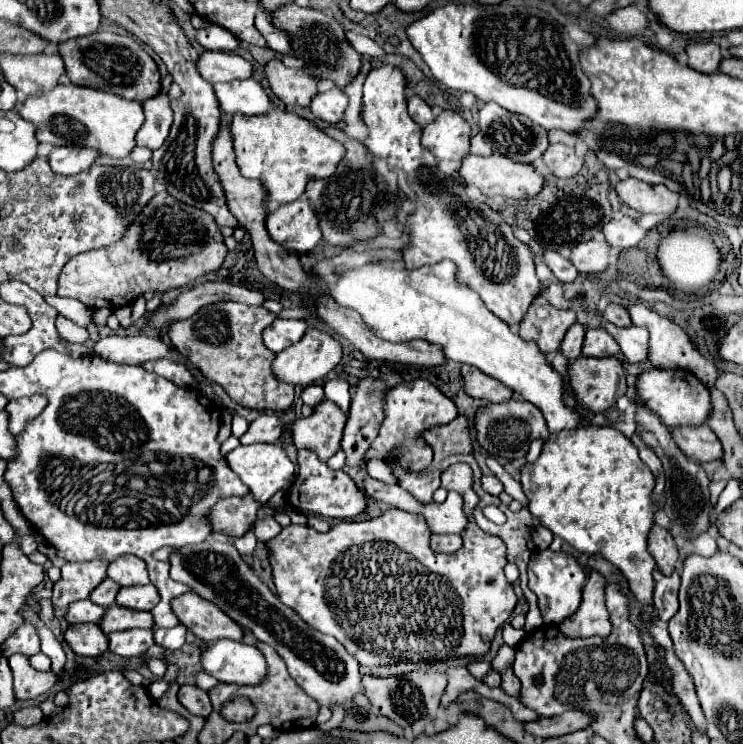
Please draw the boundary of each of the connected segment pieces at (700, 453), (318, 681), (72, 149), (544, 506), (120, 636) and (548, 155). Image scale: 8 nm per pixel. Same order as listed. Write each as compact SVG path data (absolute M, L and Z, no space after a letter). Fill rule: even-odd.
M674 428L672 434L676 436L676 444L680 444L682 452L694 456L698 462L712 462L722 460L724 450L718 436L708 428Z
M206 538L200 544L176 548L168 562L170 576L174 580L186 584L198 596L214 602L224 614L228 614L242 628L250 630L260 642L270 644L286 662L286 668L296 684L300 684L300 688L318 704L342 704L346 710L354 708L352 696L360 692L362 680L358 662L336 638L310 628L296 612L292 612L292 608L284 606L280 598L256 576L252 566L238 554L232 540L216 542Z
M58 146L50 152L48 160L52 164L52 170L56 174L72 176L78 172L84 172L92 166L92 162L100 156L98 150L94 148L84 148L84 146Z
M610 426L564 430L544 444L542 454L536 462L526 462L520 472L520 482L528 498L530 514L538 518L542 526L550 528L556 536L566 540L574 550L586 554L602 554L606 560L616 564L628 578L630 590L636 600L652 606L654 558L646 548L646 538L654 524L654 508L650 498L650 492L654 488L654 476L640 460L634 444Z
M124 630L124 632L112 632L110 638L110 650L122 658L138 658L142 656L152 644L152 630Z
M550 144L548 152L544 152L544 162L558 178L572 178L580 172L584 160L576 156L572 146L566 144Z

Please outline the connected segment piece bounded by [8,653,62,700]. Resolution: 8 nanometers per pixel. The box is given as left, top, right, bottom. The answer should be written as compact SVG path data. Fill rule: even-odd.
M12 654L8 658L10 670L14 674L14 694L16 700L32 700L54 688L62 676L54 676L54 672L38 672L30 666L24 654Z

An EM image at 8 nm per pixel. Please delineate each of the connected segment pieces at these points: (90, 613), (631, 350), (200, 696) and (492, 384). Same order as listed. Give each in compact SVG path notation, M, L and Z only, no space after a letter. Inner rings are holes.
M80 600L70 604L70 608L66 610L66 620L70 624L78 624L78 622L100 622L104 616L104 608L96 606L90 600Z
M606 324L606 330L620 344L622 354L630 362L644 362L644 360L648 360L648 346L650 346L648 340L650 340L650 334L648 334L646 328L638 328L638 326L618 328L618 326L612 326L612 324Z
M182 684L180 692L178 692L178 700L182 702L184 708L188 708L196 716L206 718L212 712L212 704L210 704L208 694L194 684Z
M464 364L460 368L460 374L462 374L462 382L464 382L464 392L472 398L482 398L488 402L504 402L504 400L512 398L512 390L508 386L486 376L484 372L480 372L474 366Z

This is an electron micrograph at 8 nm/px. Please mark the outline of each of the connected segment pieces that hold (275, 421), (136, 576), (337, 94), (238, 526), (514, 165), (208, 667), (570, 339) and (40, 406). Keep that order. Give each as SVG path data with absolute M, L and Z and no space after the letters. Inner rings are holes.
M260 414L254 422L250 422L250 428L244 436L240 436L242 444L256 444L256 442L272 442L280 438L282 432L282 422L278 416L270 414Z
M120 556L108 566L108 578L120 586L138 586L148 584L148 572L144 560L136 556Z
M332 88L326 92L318 92L312 98L310 110L316 118L330 122L330 124L336 124L342 120L346 106L348 106L348 96L340 88Z
M252 494L218 500L208 512L212 532L222 532L232 538L244 536L246 532L252 530L256 514L262 506L264 504L260 504Z
M468 154L462 160L462 166L460 166L458 172L460 172L460 176L464 178L466 184L474 184L476 188L480 188L480 192L484 196L532 198L544 186L544 178L538 172L534 172L534 168L530 164L514 162L514 160L510 160L510 158L502 156L502 154L492 154L492 156L474 156L474 154Z
M216 640L206 646L200 664L216 680L234 684L258 684L266 670L264 658L254 646L234 640Z
M576 322L570 326L570 330L566 332L564 340L562 340L562 354L568 358L568 360L576 360L582 352L582 344L584 344L584 332L586 328Z
M28 396L20 400L10 400L6 406L8 412L8 430L12 434L20 434L24 430L24 424L32 420L32 416L38 416L44 410L44 396Z

